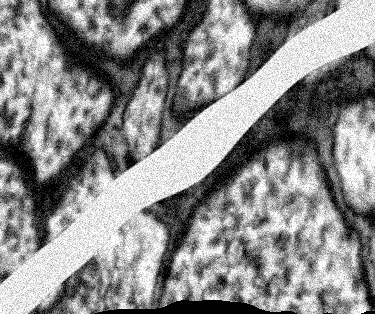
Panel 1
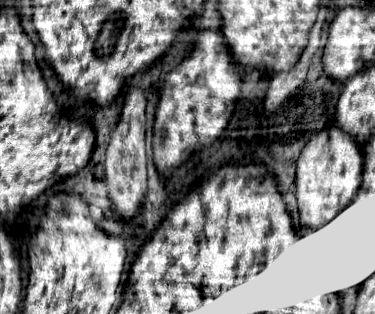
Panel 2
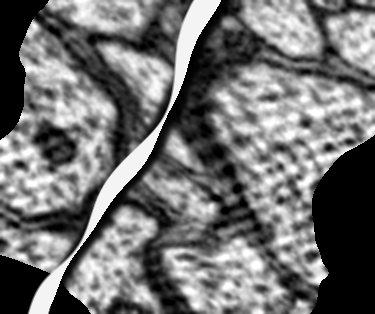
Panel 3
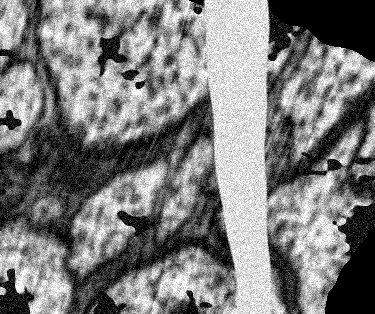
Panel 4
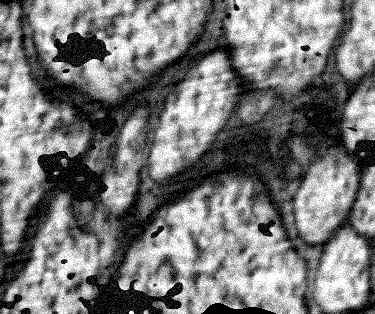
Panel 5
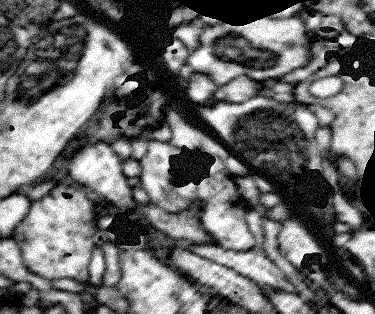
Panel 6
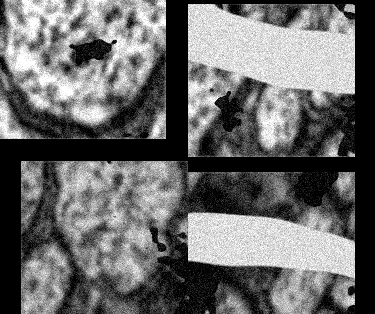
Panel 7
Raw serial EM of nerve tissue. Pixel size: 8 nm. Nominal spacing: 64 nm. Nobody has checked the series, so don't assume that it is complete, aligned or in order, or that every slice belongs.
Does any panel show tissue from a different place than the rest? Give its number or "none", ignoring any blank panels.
6

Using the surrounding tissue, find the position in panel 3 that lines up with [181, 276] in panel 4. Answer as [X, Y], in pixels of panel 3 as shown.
[94, 156]

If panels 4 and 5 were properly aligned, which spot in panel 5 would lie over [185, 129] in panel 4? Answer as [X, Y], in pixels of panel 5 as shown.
[145, 207]

